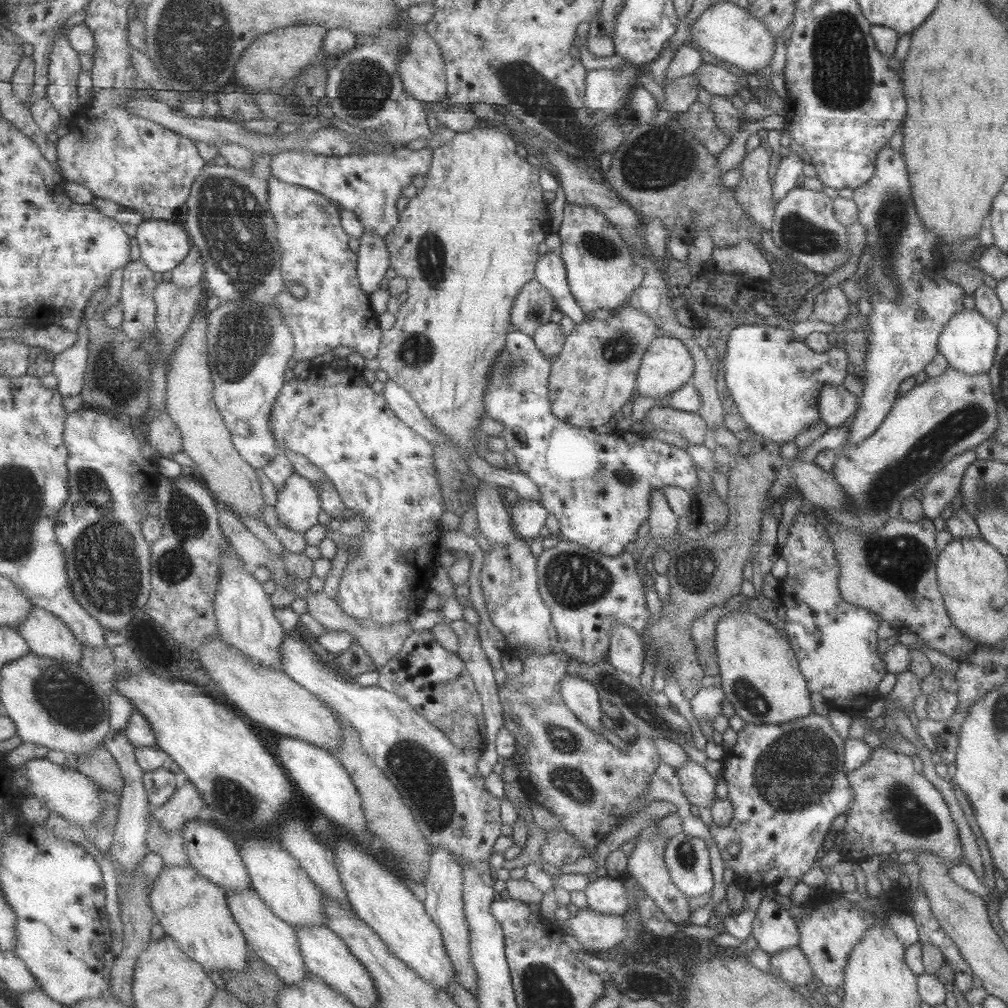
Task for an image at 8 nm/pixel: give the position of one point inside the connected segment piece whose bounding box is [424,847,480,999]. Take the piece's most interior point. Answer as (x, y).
(446, 889)

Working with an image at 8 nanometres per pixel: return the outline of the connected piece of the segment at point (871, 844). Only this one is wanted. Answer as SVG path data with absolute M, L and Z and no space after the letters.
M878 746L860 768L847 774L854 792L854 804L846 814L846 826L841 832L844 833L844 844L850 850L852 860L864 860L864 856L882 852L893 855L903 850L930 851L945 860L960 860L964 856L958 827L950 815L948 804L934 784L926 780L923 774L916 772L912 759L900 752L894 752L892 748Z

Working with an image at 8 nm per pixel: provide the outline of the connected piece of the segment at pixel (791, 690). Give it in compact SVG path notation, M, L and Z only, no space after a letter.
M748 608L728 612L728 616L724 616L716 624L715 646L719 675L722 677L721 688L726 699L734 705L736 715L745 723L780 725L805 718L813 712L811 693L800 671L794 650L789 641L780 636L780 630L768 620L758 617L758 614L750 612Z

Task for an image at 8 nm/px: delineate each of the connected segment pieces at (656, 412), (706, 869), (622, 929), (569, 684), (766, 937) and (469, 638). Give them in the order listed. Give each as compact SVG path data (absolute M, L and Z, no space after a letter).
M672 407L651 408L645 416L652 424L652 428L662 429L666 432L676 432L689 443L689 445L703 445L706 436L706 421L697 412L684 412Z
M684 832L670 837L665 862L672 882L687 897L708 893L714 886L706 842Z
M592 908L581 909L562 927L587 947L587 952L610 950L628 937L629 927L623 915L600 914Z
M567 676L564 680L562 692L568 707L582 720L588 728L596 733L600 732L600 698L596 686L586 678Z
M764 896L752 924L758 946L767 954L798 946L799 931L795 919L788 909L770 897Z
M454 621L449 624L460 636L461 648L459 650L459 654L467 662L467 666L472 672L472 677L475 678L475 682L478 685L479 692L481 693L485 705L485 713L487 714L488 722L489 746L486 753L484 753L484 758L480 759L480 768L484 777L488 777L490 774L494 774L494 768L496 768L496 764L498 764L498 762L500 762L500 758L502 758L502 756L498 754L498 734L500 734L500 730L504 728L506 722L505 709L502 703L502 698L500 697L501 686L496 680L494 666L490 664L489 659L486 656L486 650L482 648L482 638L480 638L478 627L466 621Z

